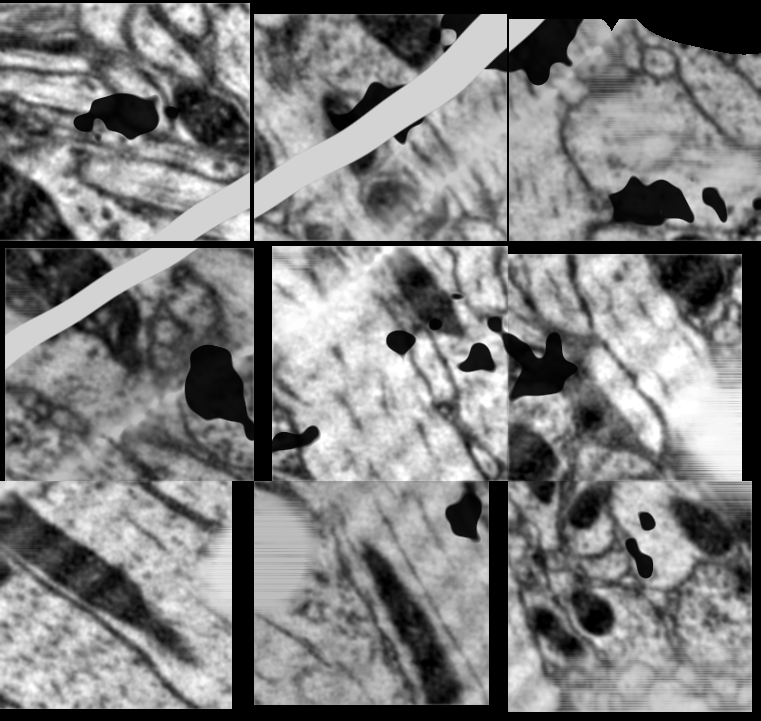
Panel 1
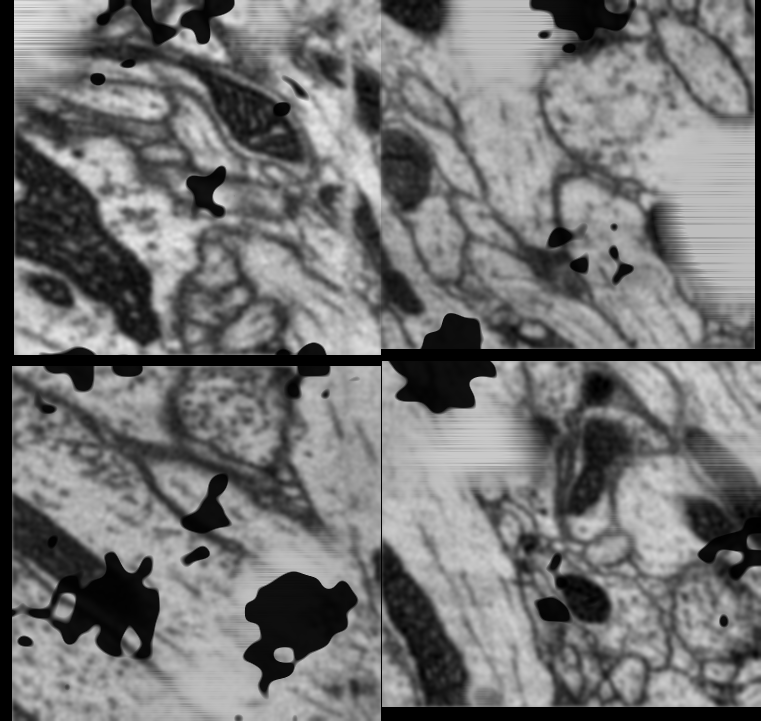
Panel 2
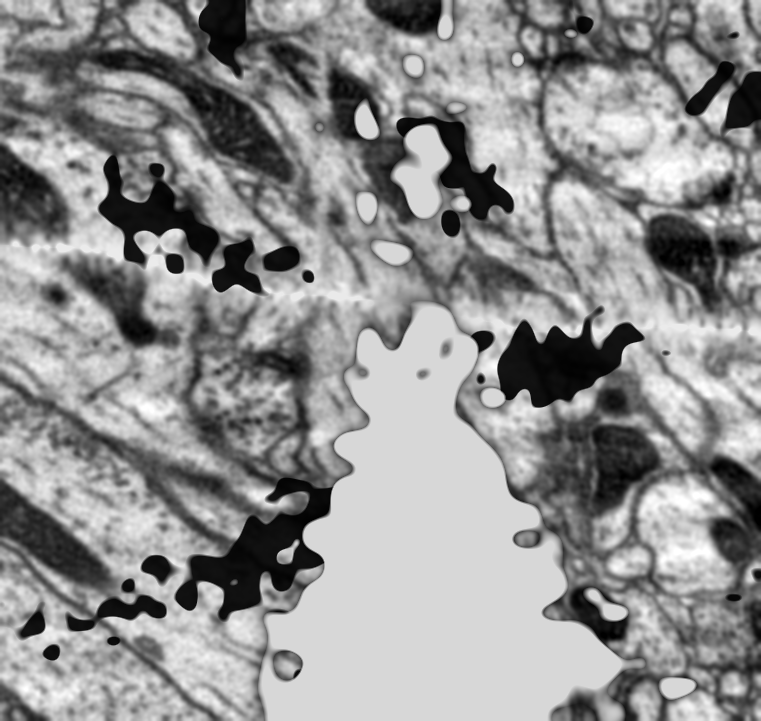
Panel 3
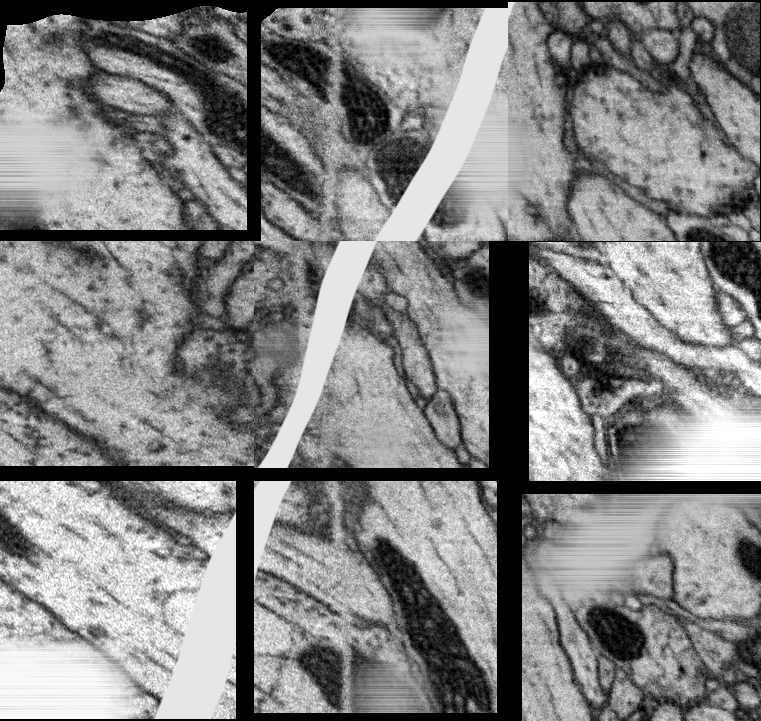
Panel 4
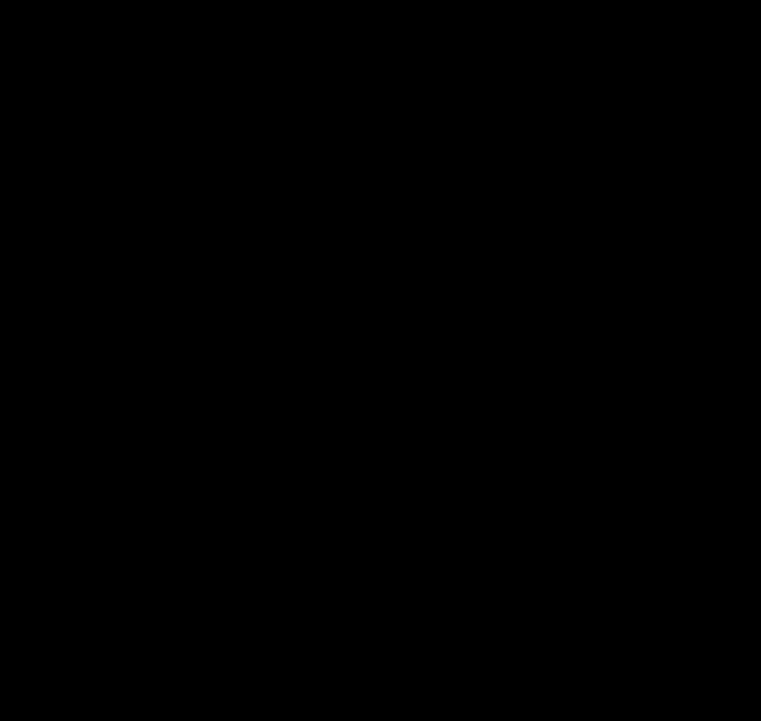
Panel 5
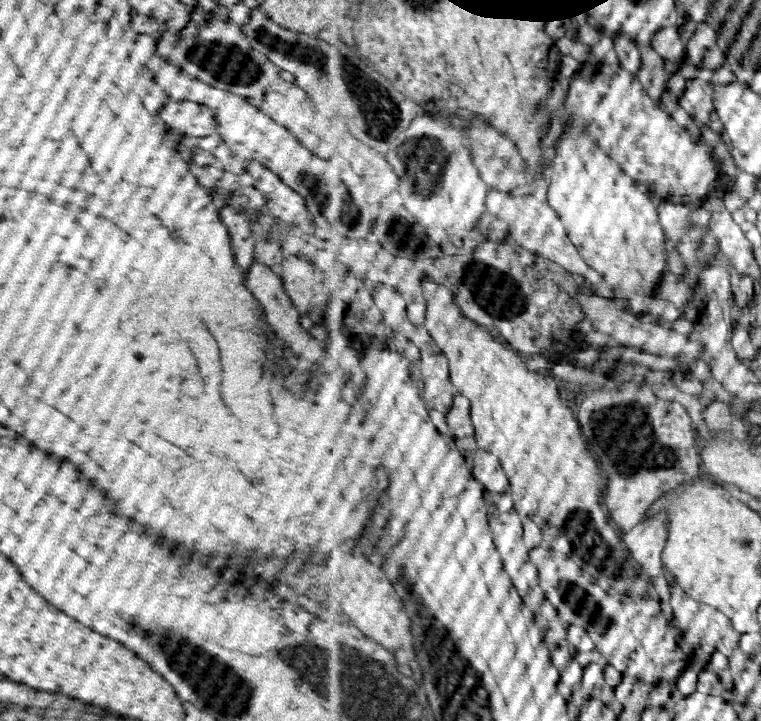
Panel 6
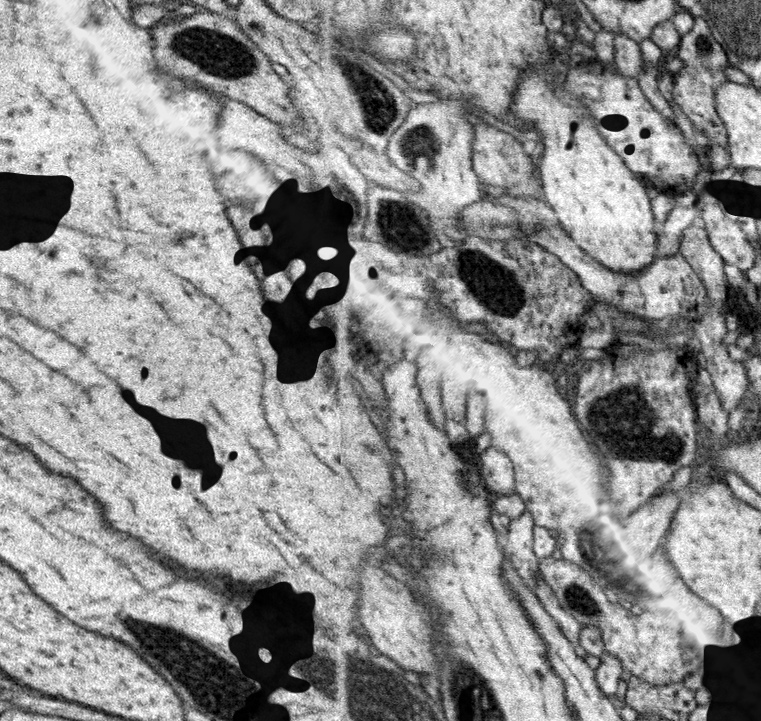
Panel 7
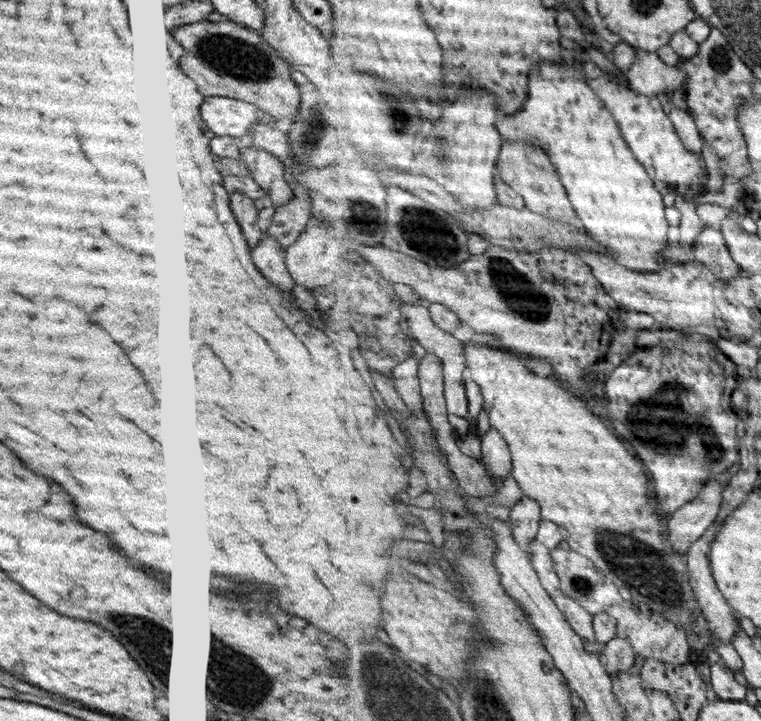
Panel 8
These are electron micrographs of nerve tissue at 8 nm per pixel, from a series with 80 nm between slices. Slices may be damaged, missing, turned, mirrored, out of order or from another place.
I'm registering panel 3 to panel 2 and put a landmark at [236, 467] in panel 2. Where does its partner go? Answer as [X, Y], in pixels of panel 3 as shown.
[236, 463]

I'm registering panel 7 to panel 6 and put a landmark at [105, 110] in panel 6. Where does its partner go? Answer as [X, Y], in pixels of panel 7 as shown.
[113, 117]

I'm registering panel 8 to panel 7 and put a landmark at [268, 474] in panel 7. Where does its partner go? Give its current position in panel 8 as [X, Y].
[283, 465]

